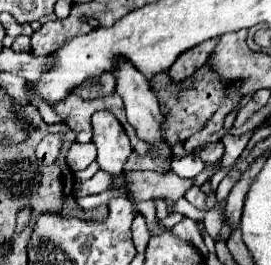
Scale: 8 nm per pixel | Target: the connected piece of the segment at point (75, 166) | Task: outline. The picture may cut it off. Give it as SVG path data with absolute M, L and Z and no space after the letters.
M74 143L68 151L68 157L66 157L66 161L74 173L84 171L94 159L96 159L96 147L92 143L86 143L86 145Z

